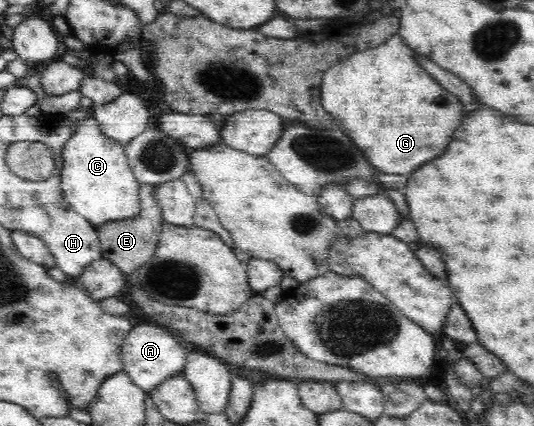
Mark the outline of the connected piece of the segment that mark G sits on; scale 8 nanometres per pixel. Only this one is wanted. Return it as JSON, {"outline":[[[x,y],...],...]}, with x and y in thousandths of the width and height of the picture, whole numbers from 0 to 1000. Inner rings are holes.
{"outline":[[[745,75],[702,110],[702,117],[695,113],[687,122],[657,127],[646,143],[618,160],[605,178],[601,197],[601,246],[624,272],[627,286],[635,286],[654,310],[665,343],[680,352],[687,380],[706,404],[717,408],[762,408],[830,362],[871,268],[867,244],[845,216],[830,211],[788,155],[781,155],[773,117],[758,108],[758,96]],[[736,254],[740,254],[740,291],[713,296],[713,282],[728,277]]]}

